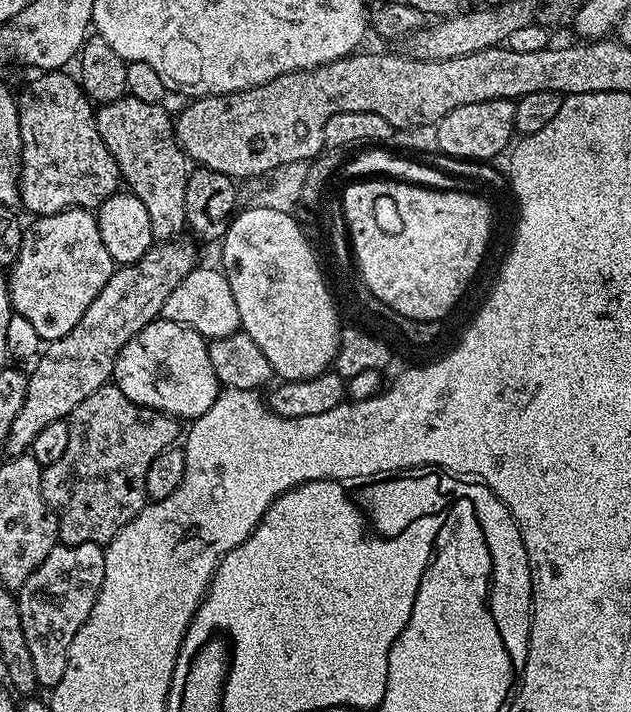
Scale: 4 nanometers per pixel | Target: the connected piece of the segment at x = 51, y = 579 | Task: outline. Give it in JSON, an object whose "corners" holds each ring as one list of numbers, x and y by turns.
{"corners":[[57,543,56,548,46,554,43,562,19,588,22,631,41,689,51,690,62,682,70,642,74,642,74,634,78,634,82,622,86,622,90,610,94,610,105,574,106,562,101,545]]}

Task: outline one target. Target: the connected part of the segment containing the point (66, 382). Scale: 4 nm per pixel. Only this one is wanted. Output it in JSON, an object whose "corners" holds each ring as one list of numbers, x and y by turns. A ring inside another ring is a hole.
{"corners":[[184,239,153,243,146,254,138,258,138,262,119,265,113,271,110,282,102,286,98,298,86,306,86,314,78,318,78,326,74,326,70,334,51,341,39,353,35,361,36,369,28,376,22,410,18,410,14,422,10,422,10,434,6,434,2,442,5,457,25,455,45,426,71,416,82,398,90,398,94,390,112,380,112,371,122,346,126,346,138,330,160,316,174,286,178,286,178,282,182,282,182,278,197,267,197,245,191,239]]}

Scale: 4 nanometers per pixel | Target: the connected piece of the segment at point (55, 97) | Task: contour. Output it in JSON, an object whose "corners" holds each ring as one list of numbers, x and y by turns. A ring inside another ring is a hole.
{"corners":[[45,71,43,74,37,75,37,80,25,90,19,93,18,103,20,106,20,129,22,130,22,154,20,155,20,203,24,210,28,210,33,217,49,216,50,214,58,214,67,208,87,208,95,210,104,201,111,200,112,196,121,187,122,181,120,171,114,162,114,158,110,154,110,150,106,150,106,142,102,142,102,134,98,134,98,126,96,125,96,114,94,111,93,101,89,100,80,86,80,81,75,75,67,76,67,71]]}

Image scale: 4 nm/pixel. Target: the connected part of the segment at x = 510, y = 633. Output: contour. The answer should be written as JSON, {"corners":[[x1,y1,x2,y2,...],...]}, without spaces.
{"corners":[[484,540,484,552,488,552,488,580,484,580,484,612,488,612,488,620,492,620,492,628,496,628,496,640,500,640,500,648,504,648,504,660,508,660,508,676,512,676,512,664,516,664,528,650,528,625,532,619,532,571,528,565,526,546,516,548,496,548,496,540,488,544]]}

